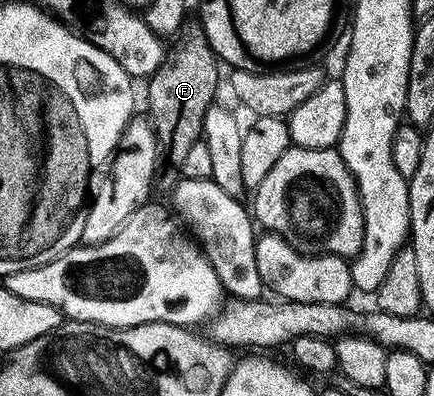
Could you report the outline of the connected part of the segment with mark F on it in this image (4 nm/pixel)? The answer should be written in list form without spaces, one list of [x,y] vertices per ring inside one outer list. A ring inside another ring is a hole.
[[[186,19],[181,22],[179,30],[175,34],[177,42],[171,45],[166,52],[163,63],[152,75],[147,78],[149,85],[145,89],[145,101],[149,104],[149,113],[147,112],[147,120],[153,127],[153,134],[157,140],[157,154],[155,155],[155,173],[153,175],[153,193],[172,194],[173,188],[177,186],[177,182],[182,180],[181,168],[183,167],[183,159],[191,151],[191,147],[195,147],[197,141],[202,140],[203,134],[201,128],[205,122],[205,116],[210,105],[218,100],[217,97],[217,80],[222,80],[223,73],[217,70],[219,66],[219,58],[213,53],[211,43],[207,39],[207,35],[203,31],[200,20]]]

